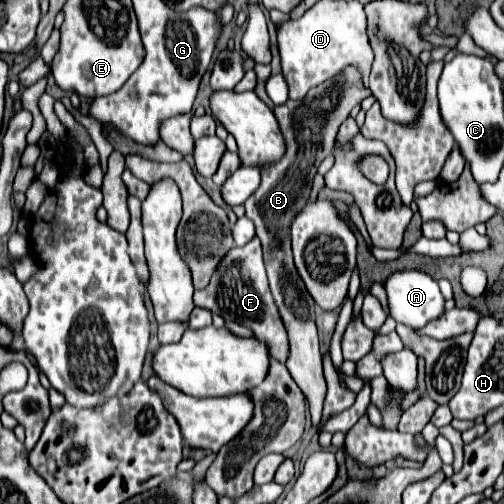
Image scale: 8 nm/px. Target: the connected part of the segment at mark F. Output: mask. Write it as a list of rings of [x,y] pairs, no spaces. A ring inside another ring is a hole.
[[[257,236],[249,244],[245,244],[243,248],[233,248],[221,260],[209,286],[203,290],[197,290],[193,298],[195,298],[195,306],[203,306],[203,308],[211,310],[213,314],[219,314],[227,324],[237,322],[237,324],[243,324],[245,328],[251,328],[255,338],[265,340],[269,344],[273,358],[277,358],[283,364],[287,362],[287,356],[289,356],[287,328],[283,328],[283,320],[279,316],[279,310],[275,308],[275,300],[273,300],[269,284],[267,284],[263,252],[261,252],[261,244],[259,244]],[[235,266],[241,272],[239,282],[235,282],[235,272],[231,270]]]

